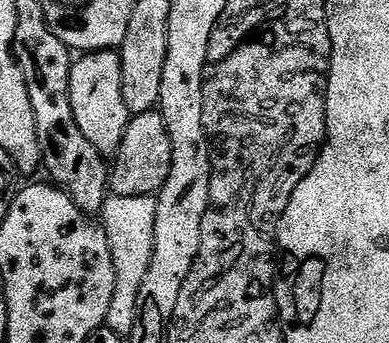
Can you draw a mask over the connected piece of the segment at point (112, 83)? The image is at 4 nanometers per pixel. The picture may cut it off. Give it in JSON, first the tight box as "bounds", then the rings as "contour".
{"bounds":[71,50,129,157],"contour":[[[118,50],[89,51],[80,54],[71,64],[71,104],[73,117],[77,117],[77,125],[81,133],[105,157],[113,157],[121,149],[121,141],[125,137],[125,129],[129,122],[129,112],[125,105],[125,97],[121,97],[121,61]]]}

